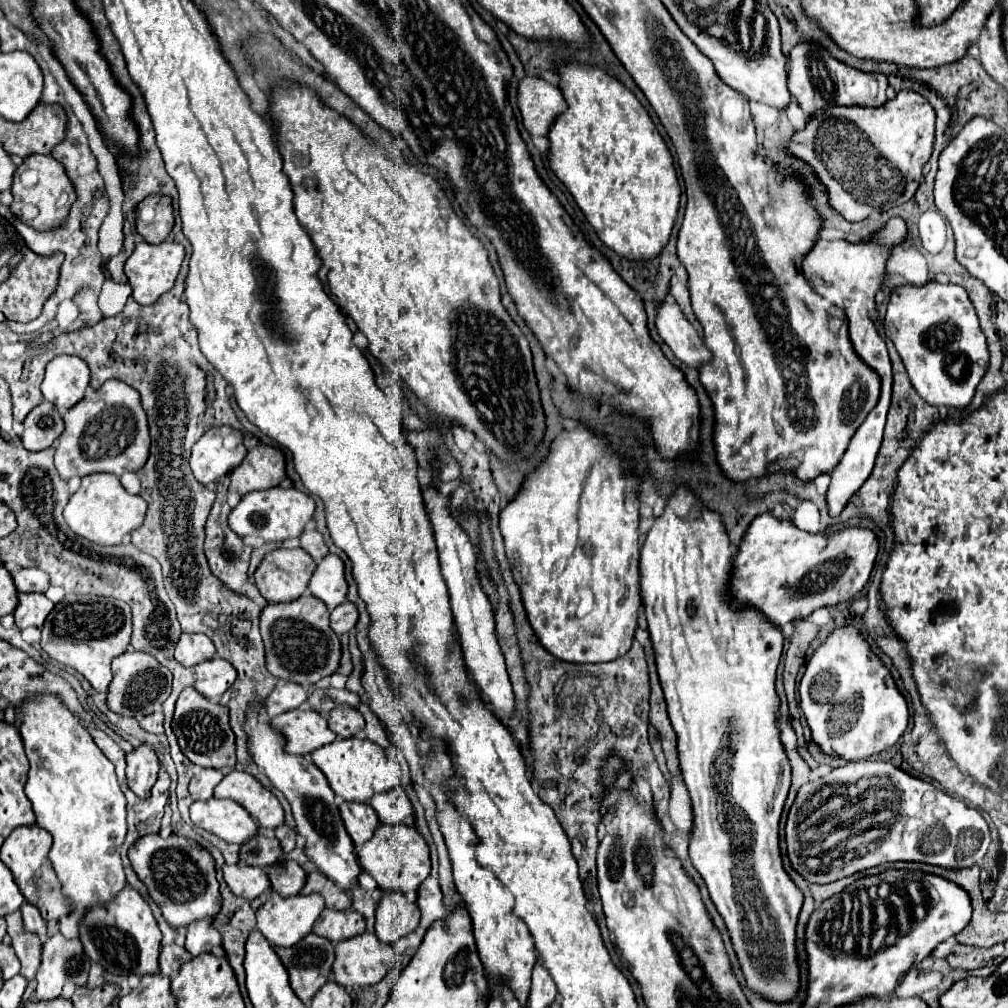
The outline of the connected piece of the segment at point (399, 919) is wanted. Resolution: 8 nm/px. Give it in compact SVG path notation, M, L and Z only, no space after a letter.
M384 891L376 907L376 937L382 943L396 943L400 937L412 933L420 923L420 909L406 901L400 891Z

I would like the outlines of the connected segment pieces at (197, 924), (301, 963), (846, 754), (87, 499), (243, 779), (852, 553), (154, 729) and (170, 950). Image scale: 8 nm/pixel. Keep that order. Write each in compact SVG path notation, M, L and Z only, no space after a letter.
M200 919L188 925L188 935L186 935L186 949L192 955L200 955L200 953L208 953L212 947L220 945L222 937L220 933L212 927L212 923L208 919Z
M316 933L306 935L292 947L274 947L290 973L290 987L302 1003L310 1003L314 993L330 979L334 945Z
M844 625L836 629L814 651L798 691L800 691L800 709L812 731L812 741L816 743L820 753L832 759L862 761L872 755L878 755L890 749L908 727L908 705L904 695L898 691L884 663L878 657L874 657L874 653L868 649L866 637L852 625Z
M92 473L82 479L82 487L70 497L64 507L64 519L74 533L90 539L98 545L118 545L124 535L132 533L136 527L142 527L146 517L146 501L140 495L130 495L120 479L110 473Z
M232 771L214 789L214 797L232 799L246 807L246 811L256 819L260 829L276 829L284 823L284 809L256 777L244 771Z
M770 513L758 515L742 537L740 551L732 561L732 575L728 581L728 595L734 607L754 607L776 627L784 627L794 619L804 619L812 611L838 605L852 599L866 585L872 565L878 553L876 535L870 529L844 529L836 537L824 537L822 533L800 531L792 521L782 521Z
M160 709L154 711L152 715L146 715L146 717L140 721L140 725L142 725L146 731L150 731L150 733L164 733L162 723L164 723L164 713L162 713Z
M166 945L162 947L162 953L160 953L160 973L166 975L166 977L174 977L180 967L190 961L192 955L188 955L188 951L184 947L178 947L178 945Z

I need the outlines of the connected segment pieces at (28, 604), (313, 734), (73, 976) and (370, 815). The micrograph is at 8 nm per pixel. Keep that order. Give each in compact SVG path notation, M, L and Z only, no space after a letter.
M30 593L18 595L20 603L14 611L16 617L16 627L18 629L26 629L26 627L42 627L48 613L52 611L54 603L50 599L46 599L44 593Z
M294 709L286 711L270 721L286 737L286 751L294 755L310 755L322 745L328 745L336 739L336 733L330 731L328 721L316 711Z
M60 933L52 935L46 943L44 943L44 955L42 955L42 965L40 965L40 971L36 973L36 981L38 981L38 987L36 987L36 999L40 1001L50 1001L50 999L56 999L64 987L64 983L72 981L76 985L86 985L88 981L88 955L84 953L82 949L82 943L80 939L66 939L62 937Z
M340 803L340 815L344 819L346 831L352 837L356 847L362 847L368 839L372 839L374 829L378 827L378 815L372 811L368 803Z

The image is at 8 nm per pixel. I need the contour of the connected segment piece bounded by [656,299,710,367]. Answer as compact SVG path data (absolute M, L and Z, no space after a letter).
M664 299L656 309L656 329L672 353L686 365L698 367L710 359L710 351L672 299Z

